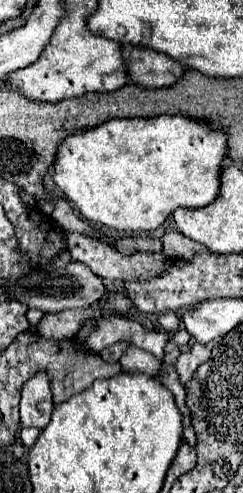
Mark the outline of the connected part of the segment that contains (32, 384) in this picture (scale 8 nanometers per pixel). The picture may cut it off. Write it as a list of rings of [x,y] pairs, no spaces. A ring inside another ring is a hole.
[[[39,370],[23,384],[19,408],[23,426],[35,426],[43,430],[49,424],[53,398],[51,398],[51,378],[47,370]]]

